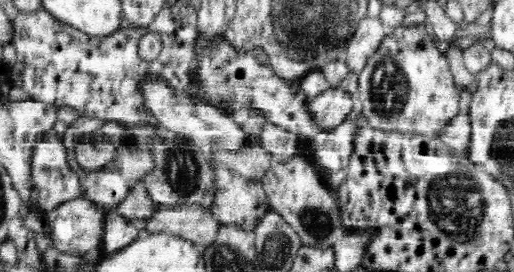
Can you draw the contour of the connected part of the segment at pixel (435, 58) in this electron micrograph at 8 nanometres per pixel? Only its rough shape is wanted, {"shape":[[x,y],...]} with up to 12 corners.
{"shape":[[399,28],[358,77],[375,130],[441,140],[461,114],[448,58]]}

